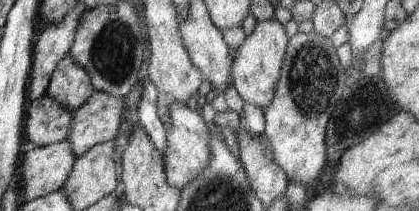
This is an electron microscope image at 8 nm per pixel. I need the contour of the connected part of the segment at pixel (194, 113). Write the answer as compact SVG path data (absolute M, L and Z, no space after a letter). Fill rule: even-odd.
M172 102L169 105L169 124L165 126L165 130L167 131L167 146L162 155L166 179L181 193L181 189L208 165L211 158L210 131L198 108L178 102Z

